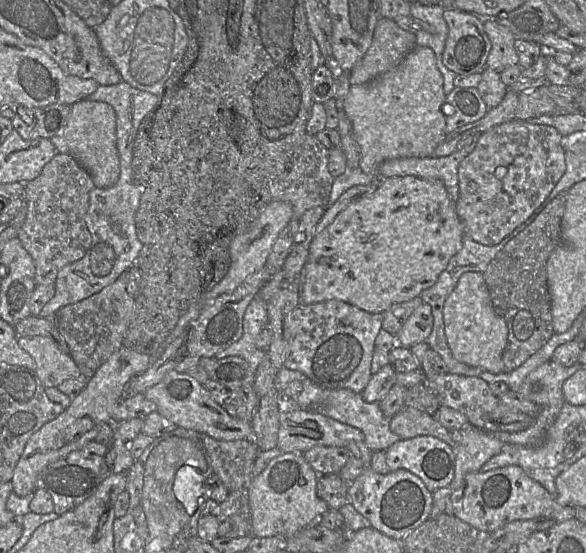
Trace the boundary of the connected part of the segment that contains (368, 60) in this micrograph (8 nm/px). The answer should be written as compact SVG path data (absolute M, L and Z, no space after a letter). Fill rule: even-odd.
M380 17L373 40L349 73L351 85L366 83L397 66L416 47L416 34L401 29L392 19Z

